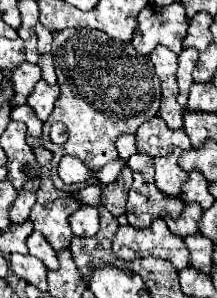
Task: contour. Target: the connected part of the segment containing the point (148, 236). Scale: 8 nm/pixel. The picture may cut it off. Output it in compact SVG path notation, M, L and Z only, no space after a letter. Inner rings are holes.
M160 218L156 220L156 224L152 224L146 230L132 228L130 224L120 226L120 230L112 240L112 246L114 246L116 258L122 258L122 260L154 256L154 258L170 260L176 270L190 266L190 256L184 240L178 236L172 236L168 232L168 226Z

